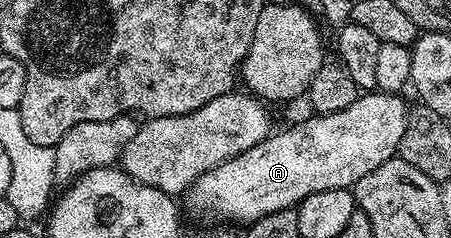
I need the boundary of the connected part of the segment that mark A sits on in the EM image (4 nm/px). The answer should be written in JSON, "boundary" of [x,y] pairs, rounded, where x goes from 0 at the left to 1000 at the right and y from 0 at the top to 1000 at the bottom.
{"boundary":[[[812,382],[780,433],[780,450],[763,450],[763,466],[687,483],[681,508],[634,542],[627,559],[601,555],[588,592],[568,601],[550,634],[488,685],[470,718],[443,735],[421,773],[408,815],[408,840],[430,878],[459,895],[466,912],[486,912],[486,933],[574,929],[585,903],[603,903],[603,887],[647,878],[683,819],[701,819],[701,803],[729,794],[783,798],[785,773],[816,718],[834,718],[843,685],[867,676],[887,618],[887,584],[896,584],[896,534],[905,441],[880,391]]]}

